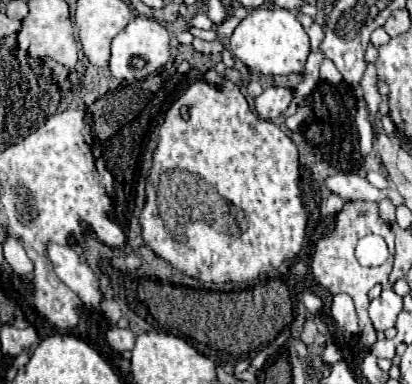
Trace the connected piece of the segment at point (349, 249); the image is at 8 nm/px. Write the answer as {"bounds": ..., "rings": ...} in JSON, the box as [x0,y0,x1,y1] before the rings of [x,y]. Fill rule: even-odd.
{"bounds":[311,201,395,351],"rings":[[[347,201],[343,205],[343,209],[335,215],[335,223],[333,223],[333,231],[325,237],[321,237],[315,245],[315,253],[313,253],[313,259],[311,259],[311,271],[313,271],[313,277],[325,287],[331,291],[331,295],[337,295],[337,293],[347,293],[353,303],[355,303],[355,309],[357,309],[357,315],[359,315],[359,331],[361,331],[361,345],[365,351],[371,351],[371,347],[375,345],[377,341],[377,335],[375,335],[375,329],[367,317],[367,307],[369,307],[369,299],[367,299],[367,293],[371,287],[375,287],[377,283],[381,283],[385,279],[387,283],[387,277],[391,273],[391,267],[393,267],[393,253],[395,253],[395,245],[393,245],[393,231],[391,227],[379,217],[379,209],[377,209],[377,203],[373,201]],[[369,233],[375,233],[375,235],[381,235],[387,245],[389,245],[389,259],[387,259],[387,267],[377,267],[377,269],[367,269],[367,267],[361,267],[359,261],[355,259],[355,245],[361,237],[369,235]]]}

